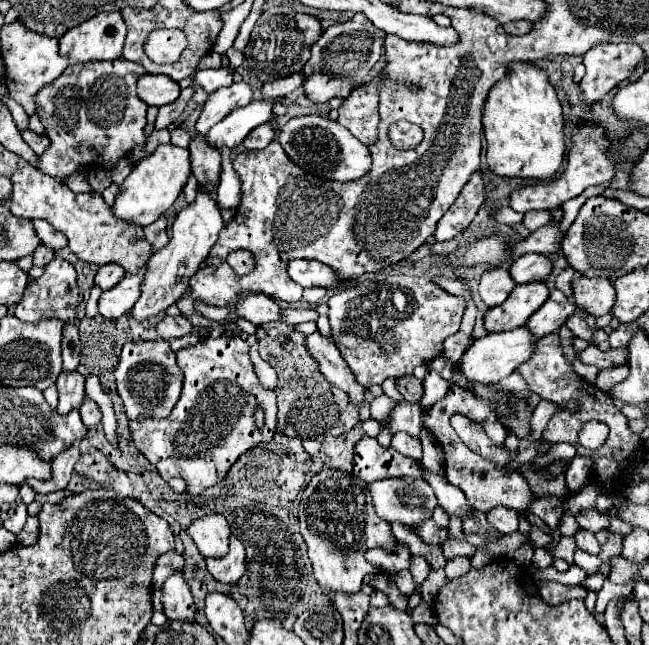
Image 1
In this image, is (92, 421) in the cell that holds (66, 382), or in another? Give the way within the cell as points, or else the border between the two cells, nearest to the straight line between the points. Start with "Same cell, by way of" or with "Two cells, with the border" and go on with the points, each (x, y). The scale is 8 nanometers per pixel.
Two cells, with the border (79, 410), (81, 408), (81, 405), (83, 405), (83, 401), (85, 400), (86, 396)

